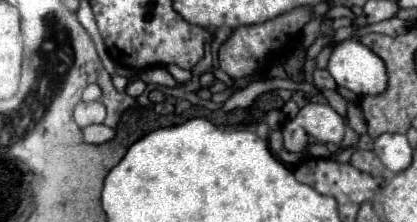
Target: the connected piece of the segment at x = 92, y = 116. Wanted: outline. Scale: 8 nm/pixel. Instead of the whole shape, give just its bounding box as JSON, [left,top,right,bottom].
[74,102,106,128]

